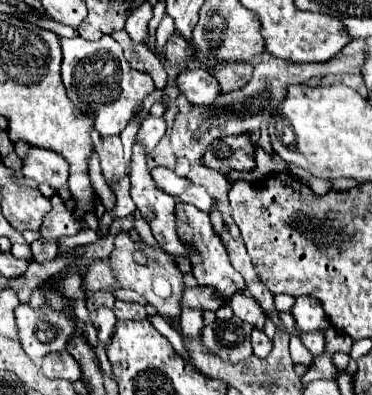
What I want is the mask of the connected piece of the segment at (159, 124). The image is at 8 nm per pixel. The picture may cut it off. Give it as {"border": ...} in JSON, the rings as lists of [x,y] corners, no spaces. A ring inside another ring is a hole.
{"border":[[[148,115],[142,121],[136,139],[140,139],[140,143],[146,147],[146,151],[152,151],[158,145],[158,141],[162,139],[164,133],[166,133],[166,121],[164,121],[164,117],[152,117],[152,115]]]}

